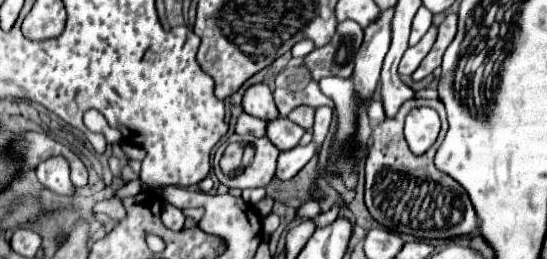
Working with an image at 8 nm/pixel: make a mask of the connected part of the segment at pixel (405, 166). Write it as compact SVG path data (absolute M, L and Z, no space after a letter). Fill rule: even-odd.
M410 99L400 107L398 115L384 119L372 131L372 147L366 159L366 207L370 215L386 229L418 239L450 239L458 235L470 235L478 227L478 215L464 187L460 187L450 175L438 171L434 165L434 156L448 126L444 103L440 99ZM422 105L438 111L441 130L436 143L424 155L414 155L402 135L402 127L404 115Z

